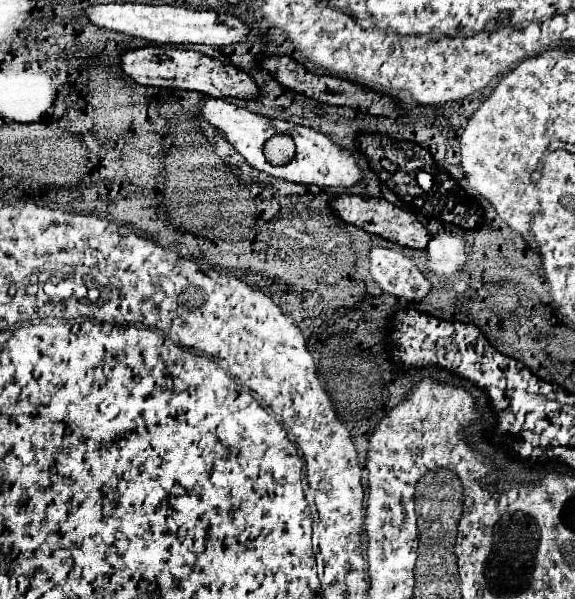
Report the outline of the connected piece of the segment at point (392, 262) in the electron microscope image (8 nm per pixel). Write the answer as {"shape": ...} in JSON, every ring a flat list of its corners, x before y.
{"shape":[[374,247,370,251,370,273,382,291,406,297,408,301,420,301,432,289,422,271,408,257,392,249]]}

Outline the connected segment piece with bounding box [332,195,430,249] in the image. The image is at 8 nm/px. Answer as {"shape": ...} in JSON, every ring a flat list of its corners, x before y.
{"shape":[[342,195,338,199,332,201,332,209,338,217,342,217,346,223,352,223,368,233,380,235,392,243,398,243,402,247,410,247,410,249,426,249,428,241,430,241,430,233,428,229,416,219,416,215,390,205,384,199,368,199,368,197,358,197,358,195]]}

